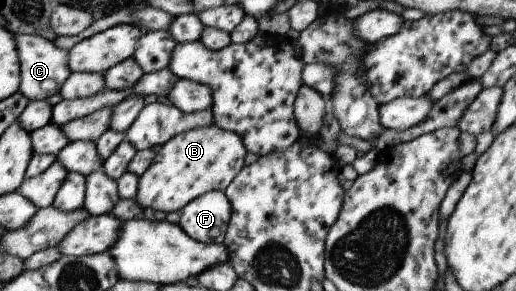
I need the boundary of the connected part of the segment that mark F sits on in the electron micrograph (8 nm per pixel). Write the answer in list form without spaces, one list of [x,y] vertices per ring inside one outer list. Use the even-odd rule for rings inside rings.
[[[208,191],[190,201],[179,217],[180,228],[201,243],[222,243],[231,208],[223,191]]]

